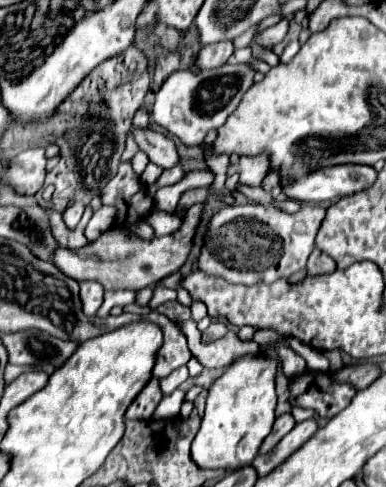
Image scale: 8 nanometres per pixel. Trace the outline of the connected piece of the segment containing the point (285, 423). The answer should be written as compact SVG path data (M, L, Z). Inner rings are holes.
M283 414L283 416L279 416L277 420L275 420L275 424L273 424L273 430L271 430L271 434L263 440L263 446L259 448L259 454L267 454L267 452L271 452L273 450L273 446L291 430L295 426L295 420L293 420L293 416L291 414Z

